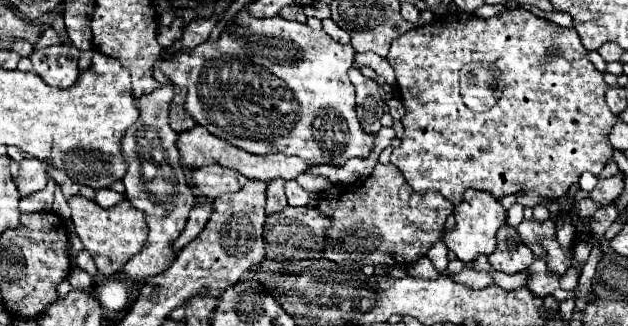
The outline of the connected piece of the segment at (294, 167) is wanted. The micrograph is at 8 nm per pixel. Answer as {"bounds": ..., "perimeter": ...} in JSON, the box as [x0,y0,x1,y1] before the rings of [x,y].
{"bounds":[177,125,313,181],"perimeter":[[[197,125],[193,127],[191,131],[185,131],[179,135],[177,139],[177,149],[181,151],[181,163],[189,165],[189,167],[203,167],[203,165],[223,165],[223,167],[229,167],[229,169],[235,169],[239,171],[241,175],[245,175],[247,179],[259,179],[259,181],[273,181],[277,177],[281,179],[297,179],[301,173],[305,173],[307,169],[313,167],[311,161],[305,161],[305,159],[299,159],[299,157],[287,157],[287,155],[281,155],[281,153],[269,153],[269,155],[253,155],[253,153],[247,153],[215,135],[211,135],[205,127]]]}

